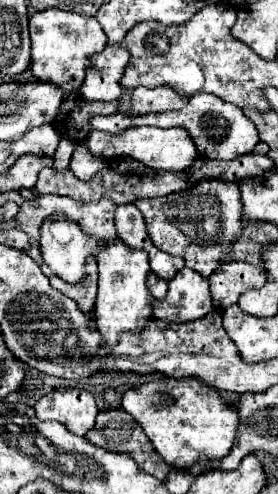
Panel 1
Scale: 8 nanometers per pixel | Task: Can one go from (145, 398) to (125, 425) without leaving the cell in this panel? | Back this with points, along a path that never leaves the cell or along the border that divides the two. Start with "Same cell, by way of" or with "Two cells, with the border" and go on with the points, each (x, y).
Two cells, with the border (120, 407), (135, 418), (153, 443), (155, 450), (169, 466), (172, 466), (172, 469)

